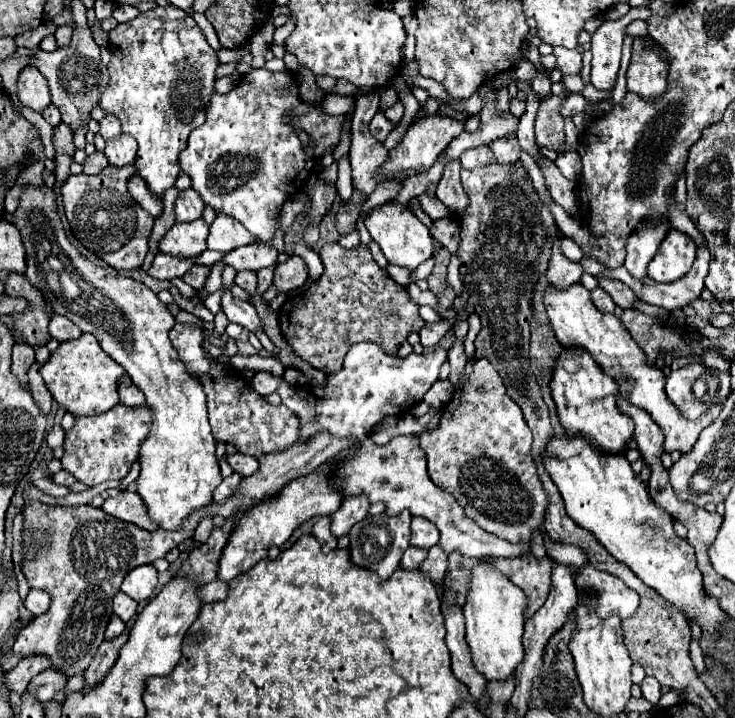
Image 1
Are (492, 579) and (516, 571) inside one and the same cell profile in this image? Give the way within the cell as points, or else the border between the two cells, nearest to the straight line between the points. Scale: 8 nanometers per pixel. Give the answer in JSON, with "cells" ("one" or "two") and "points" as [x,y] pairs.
{"cells":"two","points":[[492,560],[493,565],[502,574],[505,574],[516,586],[519,586],[526,593],[528,597],[527,619]]}

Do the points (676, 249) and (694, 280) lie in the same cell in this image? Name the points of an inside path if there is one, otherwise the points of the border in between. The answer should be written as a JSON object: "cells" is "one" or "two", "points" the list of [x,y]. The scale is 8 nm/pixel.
{"cells":"two","points":[[647,277],[659,283],[675,282],[676,280],[683,278],[692,269],[693,263],[696,261],[697,245]]}

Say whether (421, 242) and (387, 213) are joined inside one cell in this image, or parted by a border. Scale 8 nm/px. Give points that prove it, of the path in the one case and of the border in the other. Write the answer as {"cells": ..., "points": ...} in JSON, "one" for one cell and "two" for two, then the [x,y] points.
{"cells":"one","points":[[408,220]]}

